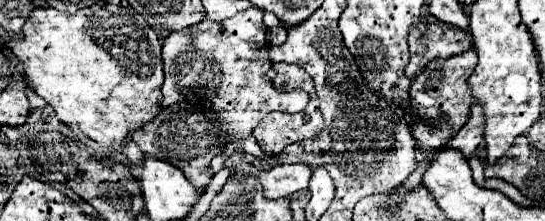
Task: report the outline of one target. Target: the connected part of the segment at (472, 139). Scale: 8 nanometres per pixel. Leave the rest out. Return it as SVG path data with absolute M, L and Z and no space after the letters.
M474 103L468 123L458 131L454 139L450 139L448 147L456 151L464 151L464 155L468 157L482 143L482 137L484 137L484 109L480 103Z

